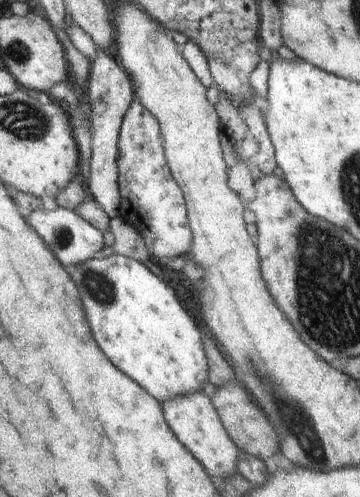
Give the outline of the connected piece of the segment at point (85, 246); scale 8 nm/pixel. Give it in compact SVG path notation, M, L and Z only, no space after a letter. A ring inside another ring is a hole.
M47 203L42 210L30 212L28 220L32 220L32 224L36 224L36 232L40 232L40 236L44 236L44 240L48 240L48 244L52 244L52 248L56 248L56 256L60 256L60 260L64 260L64 264L68 264L68 266L78 266L86 260L106 252L103 233L94 225L88 224L88 221L83 220L71 209Z

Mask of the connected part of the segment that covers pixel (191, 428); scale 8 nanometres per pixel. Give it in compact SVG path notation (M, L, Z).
M201 392L194 394L186 394L186 396L178 396L166 402L159 402L162 408L162 414L168 422L168 426L172 428L172 432L176 434L176 438L188 448L188 452L200 462L203 470L206 470L212 478L218 480L226 480L230 476L234 476L237 472L236 464L238 464L238 448L226 433L214 406L210 399Z

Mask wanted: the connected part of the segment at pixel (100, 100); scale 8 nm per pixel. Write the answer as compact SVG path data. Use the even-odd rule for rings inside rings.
M95 45L96 56L91 63L88 80L88 102L90 102L90 134L92 158L86 170L84 184L91 197L100 204L106 216L114 219L119 215L121 206L120 194L117 184L117 159L119 131L128 111L130 102L135 98L130 76L124 72L117 60L108 58L109 53Z

